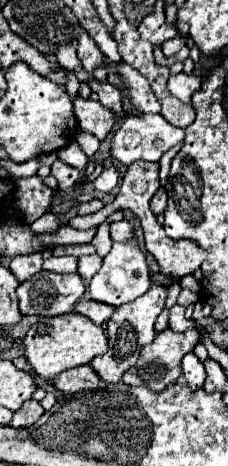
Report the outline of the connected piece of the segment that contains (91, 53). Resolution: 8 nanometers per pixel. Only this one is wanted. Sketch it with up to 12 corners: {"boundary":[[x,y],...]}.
{"boundary":[[81,32],[77,54],[83,68],[93,74],[105,66],[99,48],[89,34]]}

